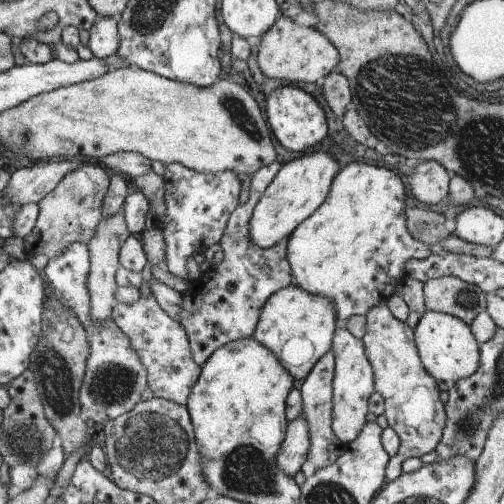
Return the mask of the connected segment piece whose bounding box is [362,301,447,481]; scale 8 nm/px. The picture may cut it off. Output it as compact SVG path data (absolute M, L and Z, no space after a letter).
M386 301L376 304L366 314L366 333L362 337L364 350L367 350L368 362L375 373L376 392L384 398L386 420L400 439L400 448L396 456L388 462L387 477L396 480L403 472L404 461L408 458L424 456L439 445L442 430L446 424L444 404L438 394L438 384L428 374L419 357L415 343L415 331L405 322L392 314Z

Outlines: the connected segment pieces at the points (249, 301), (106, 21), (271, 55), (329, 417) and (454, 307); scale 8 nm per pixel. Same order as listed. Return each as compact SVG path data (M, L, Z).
M280 161L263 166L251 180L248 200L236 207L227 222L226 232L221 238L224 258L220 264L213 265L201 274L201 277L190 282L183 295L184 304L180 312L180 321L190 339L195 361L202 367L221 346L230 344L240 338L248 338L255 333L259 324L263 306L280 289L294 284L291 264L287 260L288 239L280 240L276 246L260 248L251 238L251 218L254 216L254 205L262 196L267 186L275 180L280 170Z
M114 16L98 18L89 30L90 39L86 54L106 60L117 54L120 46L118 23L119 18Z
M280 17L261 38L256 66L268 78L284 82L315 82L325 79L334 66L338 66L339 49L330 39L314 27L299 26L290 17Z
M330 349L323 356L322 360L314 366L311 374L298 384L300 394L303 397L304 418L308 422L308 434L310 434L311 438L307 460L314 465L315 470L322 470L322 468L334 464L347 449L347 446L340 442L332 427L332 421L334 420L334 386L332 384L335 380L334 371L334 354L332 354L332 349Z
M442 277L423 283L426 311L451 314L471 323L486 311L482 288L458 277Z

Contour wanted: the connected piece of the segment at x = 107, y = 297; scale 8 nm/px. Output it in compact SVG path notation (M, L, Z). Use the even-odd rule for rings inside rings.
M118 210L114 216L106 218L99 223L96 234L87 246L90 248L90 280L87 288L91 300L91 313L94 322L104 324L111 318L112 310L117 305L114 292L119 287L116 284L116 270L120 267L119 252L123 242L131 235L124 218L124 210Z

